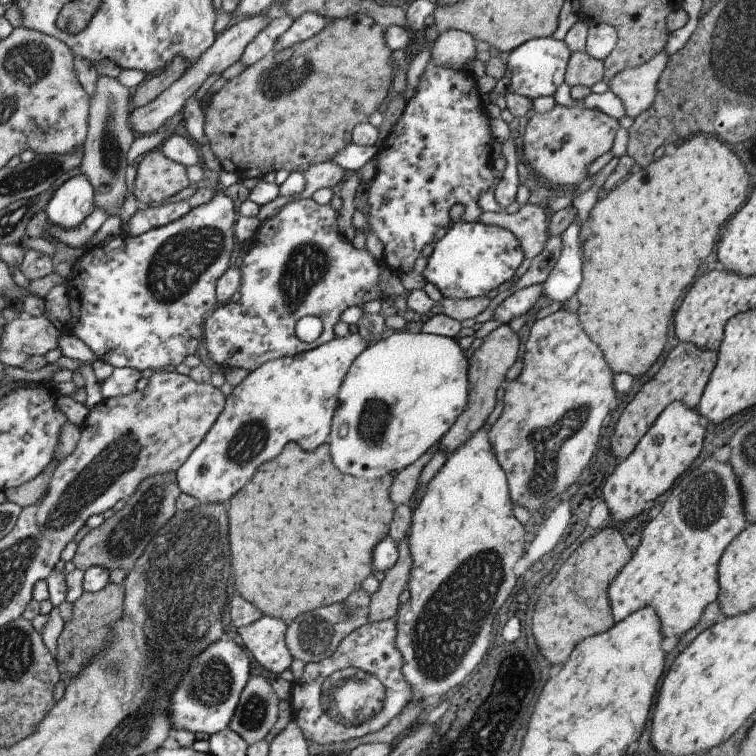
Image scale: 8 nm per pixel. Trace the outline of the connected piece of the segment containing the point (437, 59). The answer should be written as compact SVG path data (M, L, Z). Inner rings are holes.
M451 29L441 32L431 46L431 64L451 70L465 68L475 60L475 40L467 32Z

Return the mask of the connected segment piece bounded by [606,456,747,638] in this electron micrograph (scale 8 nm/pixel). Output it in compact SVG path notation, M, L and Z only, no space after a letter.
M707 456L697 466L697 472L699 474L683 476L681 482L677 482L677 486L673 486L671 492L668 491L665 504L661 500L661 510L653 520L647 522L645 530L641 533L641 542L629 558L629 562L608 584L606 593L613 622L619 622L637 608L647 606L657 615L662 638L680 637L699 622L704 608L717 599L717 562L721 558L721 552L743 528L746 528L743 496L739 494L741 488L728 461L715 462L711 456Z

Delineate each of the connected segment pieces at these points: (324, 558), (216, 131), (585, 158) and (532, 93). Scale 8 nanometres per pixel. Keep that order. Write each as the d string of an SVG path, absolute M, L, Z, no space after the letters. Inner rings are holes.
M285 444L283 452L275 460L261 464L253 478L229 500L229 562L239 596L255 604L263 614L281 618L286 624L307 608L343 602L351 592L359 588L361 580L369 576L371 550L379 540L387 536L394 512L394 505L387 498L391 484L392 478L384 476L373 482L371 492L371 482L361 482L341 472L337 476L337 468L331 464L327 444L321 444L313 452L303 452L297 444ZM351 516L359 520L349 522Z
M359 12L359 14L353 14L353 16L330 19L329 24L325 28L321 28L321 32L313 34L311 38L297 42L291 47L275 52L275 54L262 57L258 62L247 66L235 78L222 81L222 88L212 94L209 106L203 112L203 132L213 156L219 161L219 166L235 178L261 179L266 173L283 169L303 173L303 170L309 164L329 161L329 158L333 158L341 148L345 148L347 144L350 144L351 130L355 124L359 124L359 122L375 122L377 110L387 96L387 89L392 81L391 54L393 54L393 51L385 44L385 30L381 28L379 23L373 21L371 16L367 16L365 12Z
M555 106L549 113L529 116L523 129L522 157L537 178L551 186L577 185L588 176L587 166L610 150L619 130L618 120L598 112L576 106Z
M540 37L526 41L504 55L506 67L511 72L508 91L517 92L528 99L552 96L557 91L559 84L565 81L564 73L569 58L569 50L562 40Z

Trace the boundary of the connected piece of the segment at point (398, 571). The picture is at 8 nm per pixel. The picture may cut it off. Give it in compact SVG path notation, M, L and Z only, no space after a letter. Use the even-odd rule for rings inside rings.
M409 532L399 540L398 558L395 564L384 572L377 592L370 596L368 604L368 622L376 623L393 619L400 606L399 594L406 587L410 569Z

